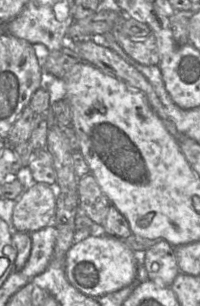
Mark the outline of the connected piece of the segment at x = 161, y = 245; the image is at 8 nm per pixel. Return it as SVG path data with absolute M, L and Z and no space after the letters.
M165 240L155 241L145 250L144 267L148 279L162 287L171 287L180 273L176 248Z

